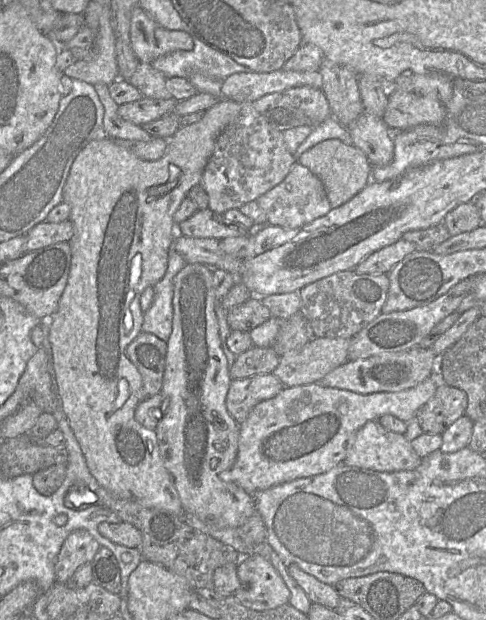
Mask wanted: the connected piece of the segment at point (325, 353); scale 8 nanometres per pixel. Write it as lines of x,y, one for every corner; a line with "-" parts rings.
312,337
300,348
280,355
280,362
272,374
285,387
318,383
348,358
348,338

